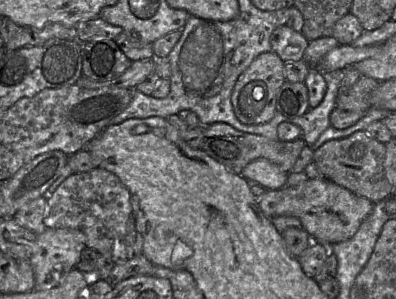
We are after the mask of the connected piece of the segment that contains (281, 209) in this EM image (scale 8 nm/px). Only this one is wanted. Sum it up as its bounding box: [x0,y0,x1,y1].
[259,178,373,246]

